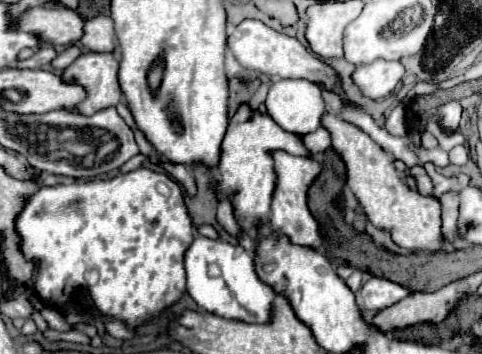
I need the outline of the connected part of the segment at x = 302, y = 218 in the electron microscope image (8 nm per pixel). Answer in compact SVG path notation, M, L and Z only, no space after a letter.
M275 151L275 171L277 171L277 187L271 203L271 227L273 233L279 237L287 237L293 245L307 245L313 247L313 241L321 241L319 223L311 215L307 207L307 193L311 183L317 179L321 171L321 163L317 157L297 157L285 151Z

